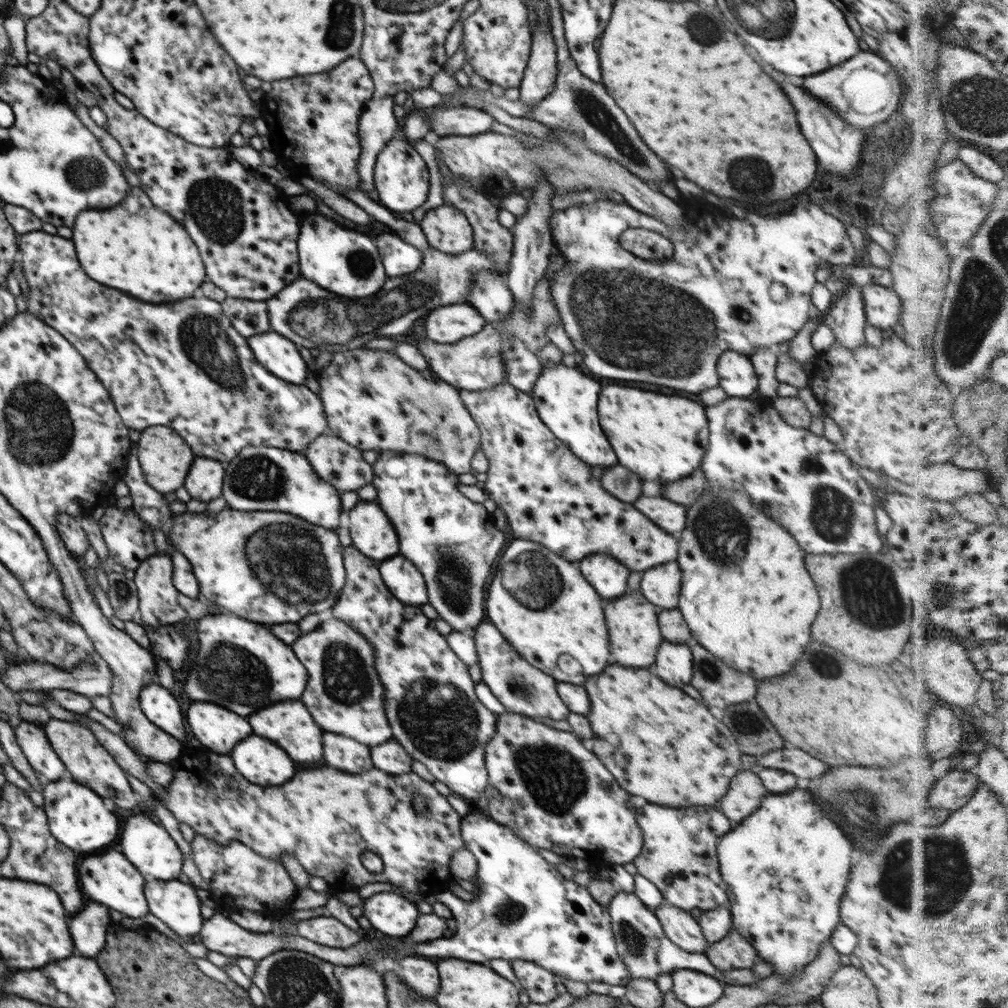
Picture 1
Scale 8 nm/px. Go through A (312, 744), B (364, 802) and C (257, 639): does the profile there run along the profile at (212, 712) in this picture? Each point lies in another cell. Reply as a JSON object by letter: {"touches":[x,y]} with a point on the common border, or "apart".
{"A":{"touches":[250,724]},"B":{"touches":[214,751]},"C":{"touches":[220,706]}}

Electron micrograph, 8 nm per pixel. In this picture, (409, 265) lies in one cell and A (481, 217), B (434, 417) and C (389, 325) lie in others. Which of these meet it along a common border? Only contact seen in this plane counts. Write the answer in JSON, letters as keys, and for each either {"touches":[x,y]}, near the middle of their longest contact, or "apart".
{"A":"apart","B":"apart","C":{"touches":[409,274]}}

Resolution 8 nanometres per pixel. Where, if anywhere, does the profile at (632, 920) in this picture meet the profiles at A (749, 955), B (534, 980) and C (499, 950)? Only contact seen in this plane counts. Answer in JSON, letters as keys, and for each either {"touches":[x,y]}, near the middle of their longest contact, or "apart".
{"A":{"touches":[717,968]},"B":"apart","C":{"touches":[616,944]}}

